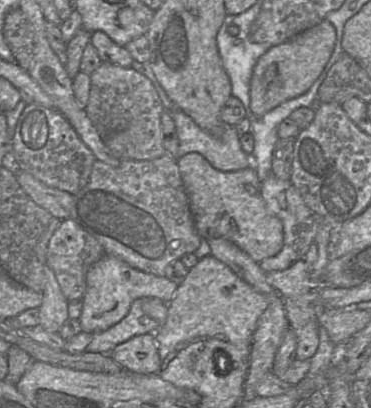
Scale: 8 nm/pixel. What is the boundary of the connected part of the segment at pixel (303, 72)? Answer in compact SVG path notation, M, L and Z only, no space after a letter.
M323 20L291 39L272 46L259 58L253 70L250 87L252 112L261 117L281 103L306 93L326 67L336 38L334 25Z

